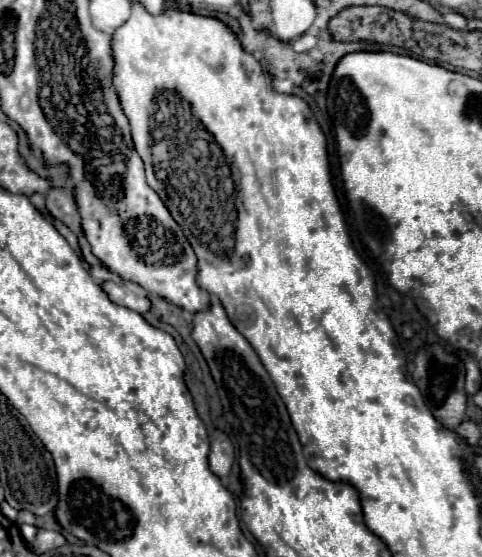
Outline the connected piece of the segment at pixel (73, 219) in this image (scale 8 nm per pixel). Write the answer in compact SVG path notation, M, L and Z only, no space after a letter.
M50 189L50 191L46 193L46 209L48 209L50 215L54 215L54 217L60 219L62 223L66 223L72 233L76 233L84 261L90 263L90 265L92 265L92 263L94 263L94 265L100 265L100 261L92 255L90 245L88 245L88 241L86 241L86 237L84 237L84 233L82 233L80 215L78 215L78 211L76 211L72 193L68 193L66 189Z

